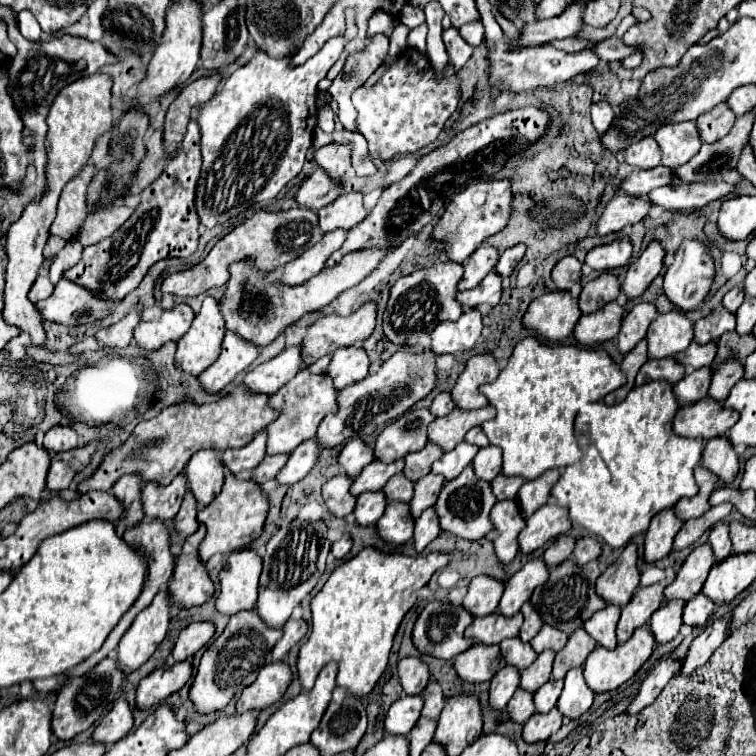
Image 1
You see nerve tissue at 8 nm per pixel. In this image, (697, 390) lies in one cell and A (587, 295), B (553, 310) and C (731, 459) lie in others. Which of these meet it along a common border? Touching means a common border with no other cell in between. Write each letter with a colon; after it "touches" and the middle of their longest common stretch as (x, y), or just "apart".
A: apart
B: apart
C: apart

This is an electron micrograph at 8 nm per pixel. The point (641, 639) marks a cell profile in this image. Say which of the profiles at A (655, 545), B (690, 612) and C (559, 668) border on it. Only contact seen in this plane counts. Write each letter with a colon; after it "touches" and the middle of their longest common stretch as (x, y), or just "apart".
A: apart
B: apart
C: touches (588, 655)

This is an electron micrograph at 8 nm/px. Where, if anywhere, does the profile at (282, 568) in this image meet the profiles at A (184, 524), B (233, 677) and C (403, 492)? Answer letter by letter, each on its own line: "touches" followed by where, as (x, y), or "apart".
A: apart
B: touches (265, 622)
C: apart

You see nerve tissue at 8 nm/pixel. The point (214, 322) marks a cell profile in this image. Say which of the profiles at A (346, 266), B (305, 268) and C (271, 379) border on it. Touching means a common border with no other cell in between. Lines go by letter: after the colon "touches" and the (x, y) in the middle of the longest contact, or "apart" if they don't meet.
A: touches (222, 316)
B: apart
C: apart

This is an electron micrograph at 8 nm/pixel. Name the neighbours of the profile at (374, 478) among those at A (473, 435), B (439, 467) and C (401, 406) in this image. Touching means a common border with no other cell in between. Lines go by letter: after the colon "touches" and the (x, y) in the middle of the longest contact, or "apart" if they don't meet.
A: apart
B: apart
C: apart

